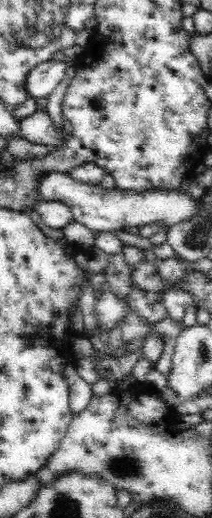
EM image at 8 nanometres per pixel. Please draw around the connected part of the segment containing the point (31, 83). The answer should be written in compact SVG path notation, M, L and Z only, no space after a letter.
M48 59L36 65L26 77L26 90L29 97L36 99L52 95L52 91L64 77L66 69L68 65L62 60Z

